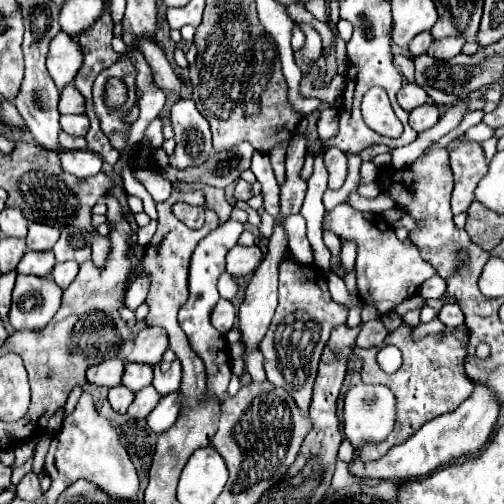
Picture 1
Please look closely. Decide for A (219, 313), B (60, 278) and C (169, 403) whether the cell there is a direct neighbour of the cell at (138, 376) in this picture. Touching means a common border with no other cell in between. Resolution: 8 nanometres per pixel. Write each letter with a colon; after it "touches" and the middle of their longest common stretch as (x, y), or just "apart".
A: apart
B: apart
C: apart

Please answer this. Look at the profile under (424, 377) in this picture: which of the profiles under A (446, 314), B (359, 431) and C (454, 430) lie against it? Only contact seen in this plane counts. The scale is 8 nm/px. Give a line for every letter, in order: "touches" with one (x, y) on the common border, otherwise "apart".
A: touches (454, 329)
B: touches (396, 411)
C: touches (417, 430)

